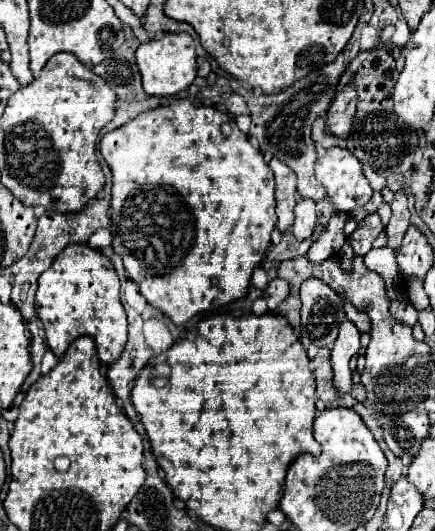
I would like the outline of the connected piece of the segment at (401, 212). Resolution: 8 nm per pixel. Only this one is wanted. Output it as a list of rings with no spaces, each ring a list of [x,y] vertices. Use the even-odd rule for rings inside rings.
[[[396,191],[394,201],[392,201],[392,217],[384,229],[386,241],[388,241],[384,247],[398,249],[408,225],[410,225],[410,211],[408,211],[406,195],[404,195],[404,191]]]

